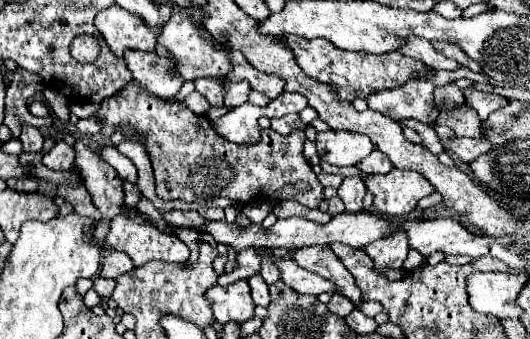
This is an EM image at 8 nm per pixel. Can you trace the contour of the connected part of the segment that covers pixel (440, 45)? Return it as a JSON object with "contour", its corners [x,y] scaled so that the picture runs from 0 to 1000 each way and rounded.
{"contour":[[[817,124],[817,142],[821,142],[825,153],[832,153],[836,165],[870,183],[870,195],[877,195],[877,201],[885,201],[885,206],[892,206],[892,212],[908,212],[904,189],[900,189],[896,177],[889,177],[866,136],[843,136],[843,124]]]}

